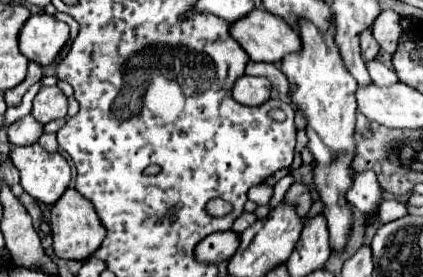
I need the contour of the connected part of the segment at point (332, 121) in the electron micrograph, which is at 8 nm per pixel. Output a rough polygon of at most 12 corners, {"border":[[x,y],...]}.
{"border":[[298,18],[302,50],[282,58],[290,100],[308,118],[330,244],[344,248],[352,212],[358,88],[334,18]]}

